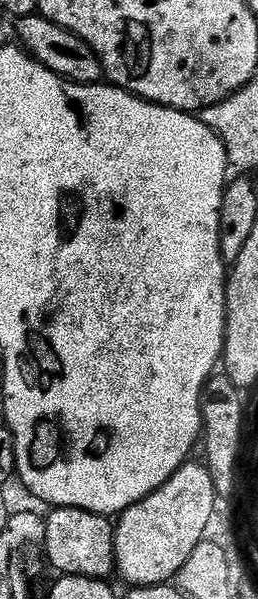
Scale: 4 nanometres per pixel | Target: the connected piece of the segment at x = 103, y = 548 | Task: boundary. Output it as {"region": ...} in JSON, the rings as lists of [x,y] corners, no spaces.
{"region":[[[55,507],[50,510],[51,514],[46,514],[45,520],[47,526],[45,527],[45,539],[43,540],[42,548],[47,549],[47,561],[55,569],[60,569],[58,572],[60,574],[66,575],[68,577],[94,577],[96,579],[107,579],[110,578],[116,572],[115,568],[115,557],[114,557],[114,535],[115,535],[115,525],[112,524],[110,520],[102,513],[94,513],[93,511],[85,511],[84,509],[65,509],[62,507]]]}

